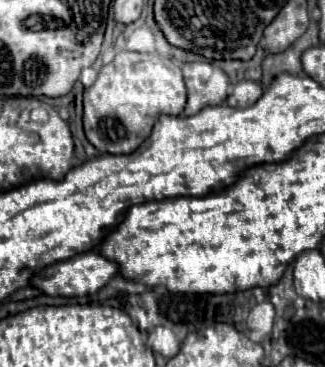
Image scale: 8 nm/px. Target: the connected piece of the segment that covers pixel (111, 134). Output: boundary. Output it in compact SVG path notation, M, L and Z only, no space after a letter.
M118 52L110 64L104 64L96 82L84 92L84 132L90 144L104 154L130 154L134 152L152 132L154 122L162 114L178 116L186 106L186 86L182 80L180 66L172 58L144 52Z

